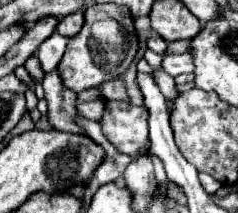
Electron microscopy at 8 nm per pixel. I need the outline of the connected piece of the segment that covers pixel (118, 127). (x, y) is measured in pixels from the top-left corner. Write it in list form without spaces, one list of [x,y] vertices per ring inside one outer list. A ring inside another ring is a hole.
[[[113,104],[113,108],[105,108],[101,128],[119,152],[137,156],[139,152],[151,148],[147,118],[147,108],[133,104]]]

